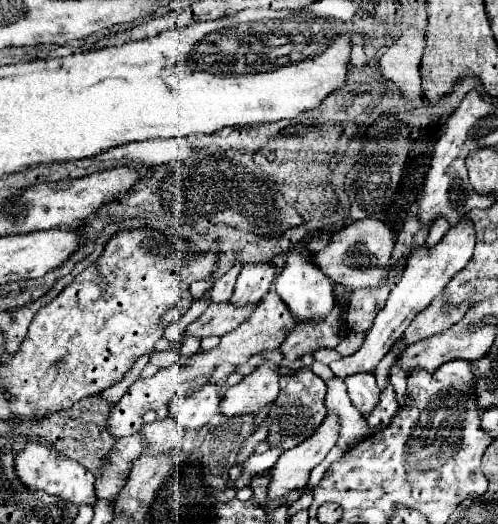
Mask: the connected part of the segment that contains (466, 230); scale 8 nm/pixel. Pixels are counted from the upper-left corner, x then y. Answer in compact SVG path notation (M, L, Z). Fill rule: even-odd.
M461 219L461 223L457 227L449 229L445 233L445 237L441 239L441 243L435 245L431 251L427 251L423 247L419 251L415 251L415 255L409 257L409 261L403 269L403 277L391 289L391 295L387 299L385 307L377 313L375 323L369 329L365 343L361 345L361 349L357 353L353 353L349 357L341 357L339 361L331 363L329 369L333 371L333 375L339 379L345 379L345 377L349 377L349 373L371 373L379 365L379 361L391 351L391 347L403 337L403 331L409 327L409 323L425 307L429 307L429 303L445 289L445 285L451 281L451 277L469 263L469 259L473 255L473 245L475 245L473 225L467 219Z

